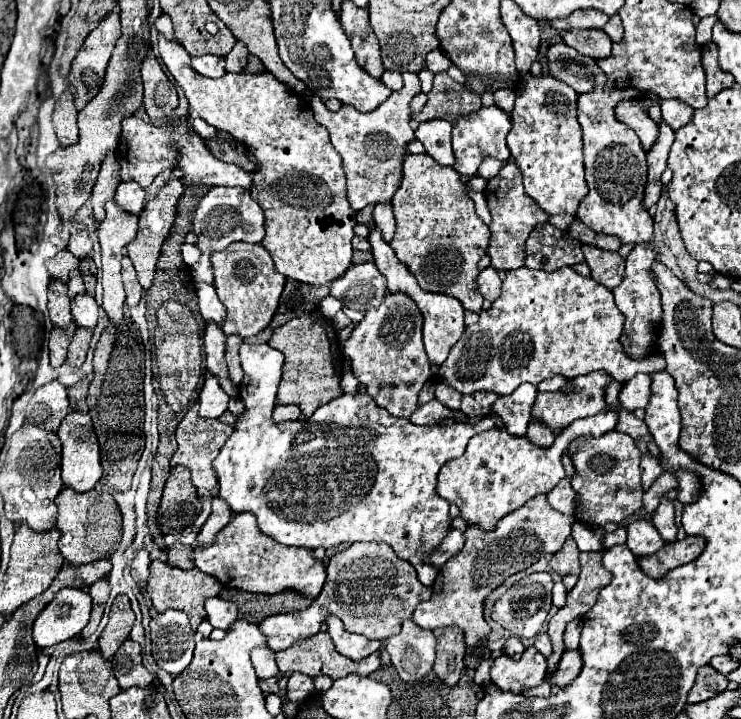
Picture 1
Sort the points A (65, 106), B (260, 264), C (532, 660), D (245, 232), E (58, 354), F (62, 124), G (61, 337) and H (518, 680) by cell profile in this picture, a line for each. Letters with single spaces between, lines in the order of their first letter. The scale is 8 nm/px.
A F
B
C H
D
E G

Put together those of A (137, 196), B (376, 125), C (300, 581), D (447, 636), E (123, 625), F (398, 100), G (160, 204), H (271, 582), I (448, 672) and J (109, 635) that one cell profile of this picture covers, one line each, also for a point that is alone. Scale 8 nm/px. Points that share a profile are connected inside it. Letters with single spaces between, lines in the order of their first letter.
A
B F
C H
D I
E J
G

